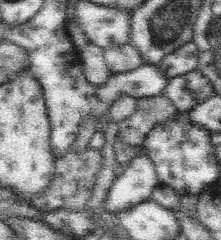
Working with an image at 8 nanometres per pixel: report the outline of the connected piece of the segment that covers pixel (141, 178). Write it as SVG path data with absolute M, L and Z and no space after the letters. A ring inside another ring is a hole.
M143 147L139 149L137 157L131 161L130 165L125 168L125 172L115 181L106 202L106 206L108 206L106 210L111 214L120 214L122 210L129 210L137 204L149 201L155 189L162 184L155 161L144 150Z

